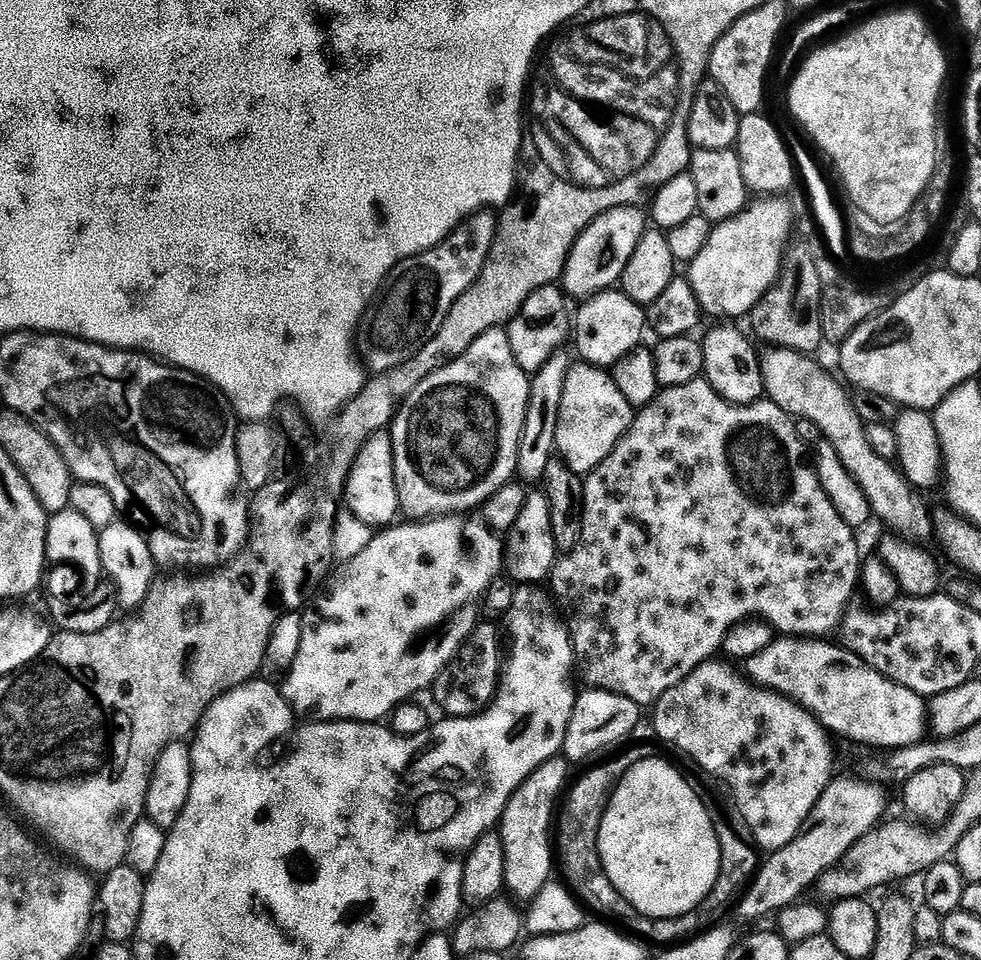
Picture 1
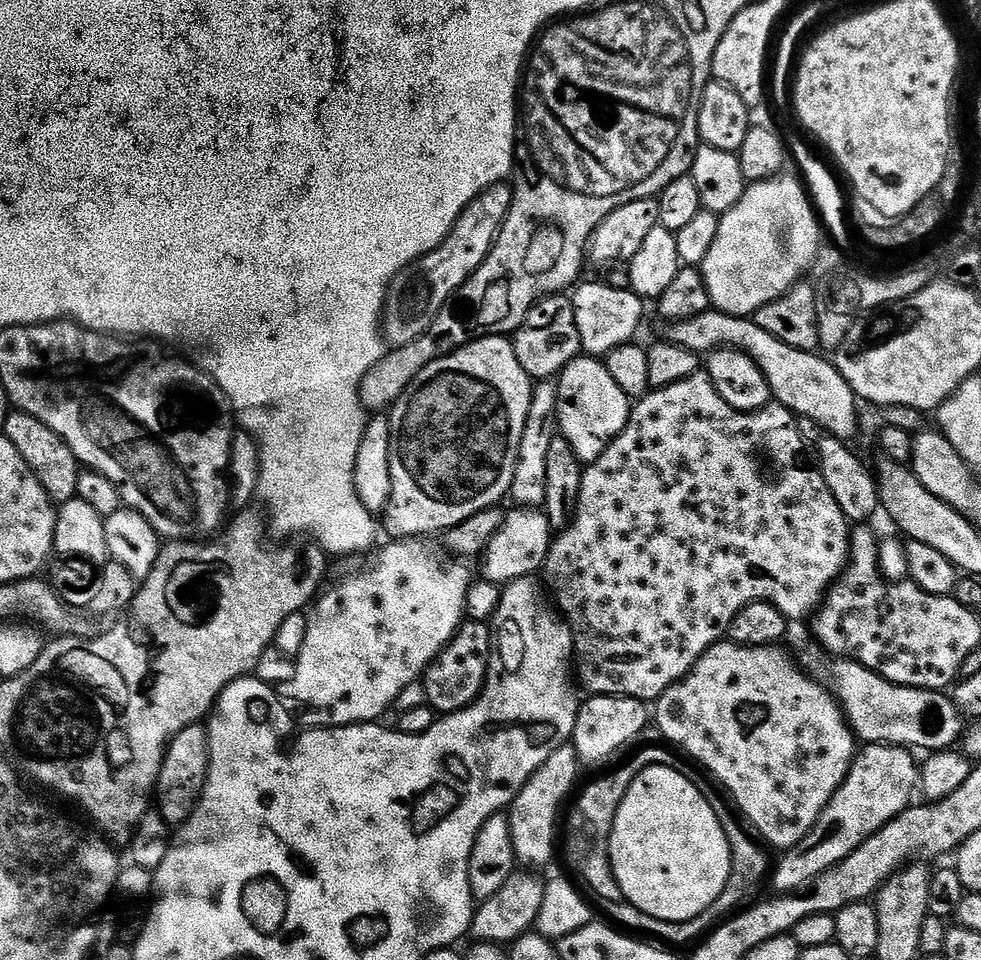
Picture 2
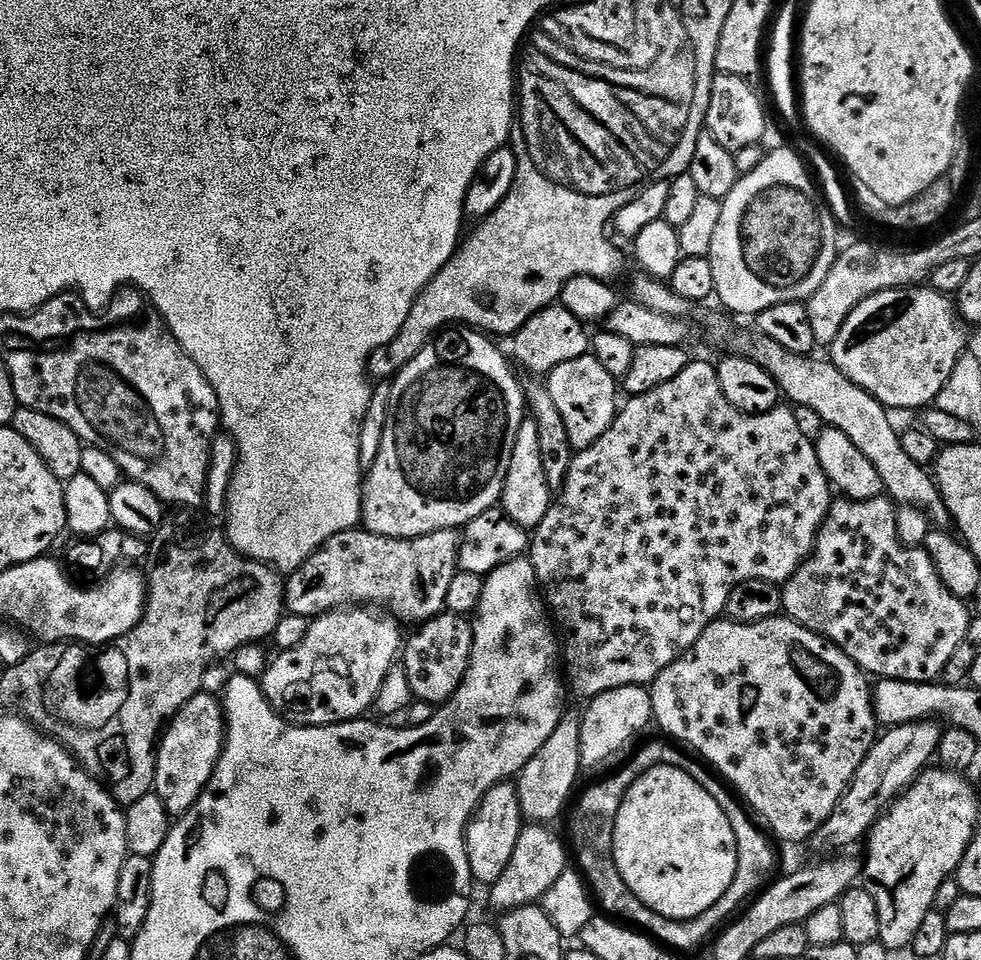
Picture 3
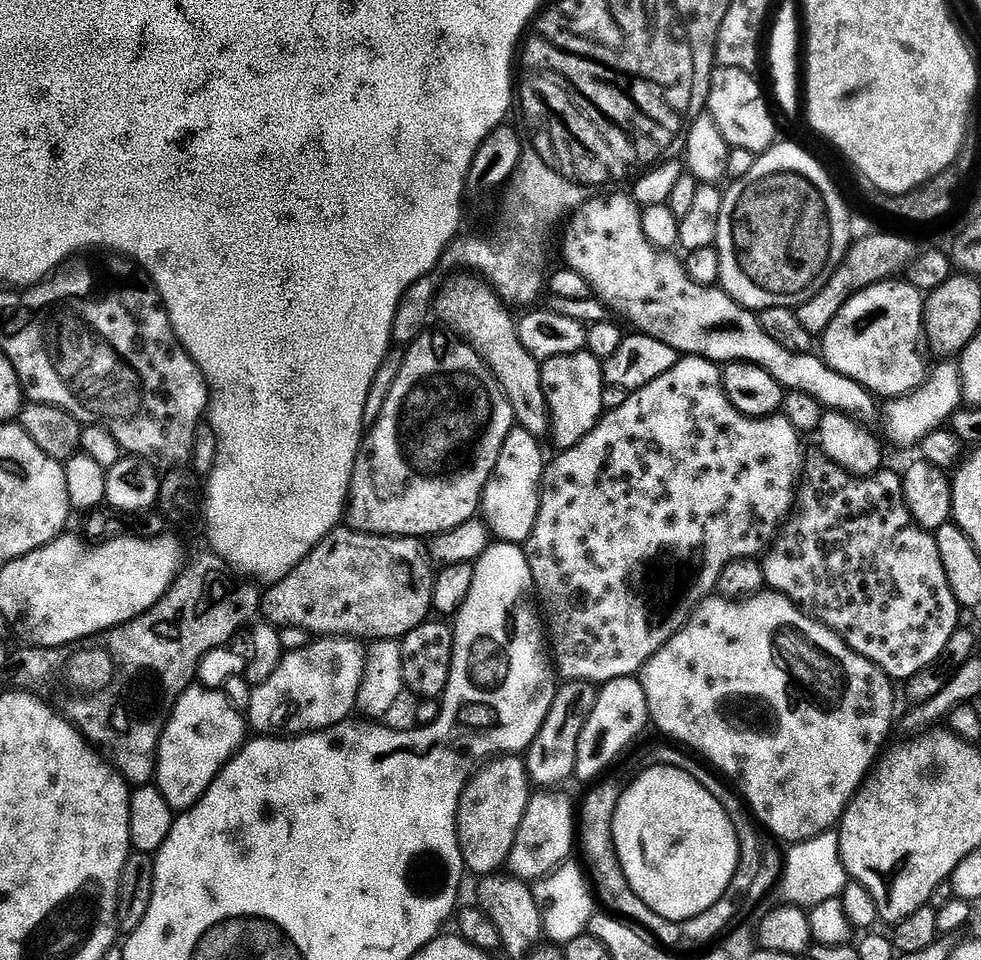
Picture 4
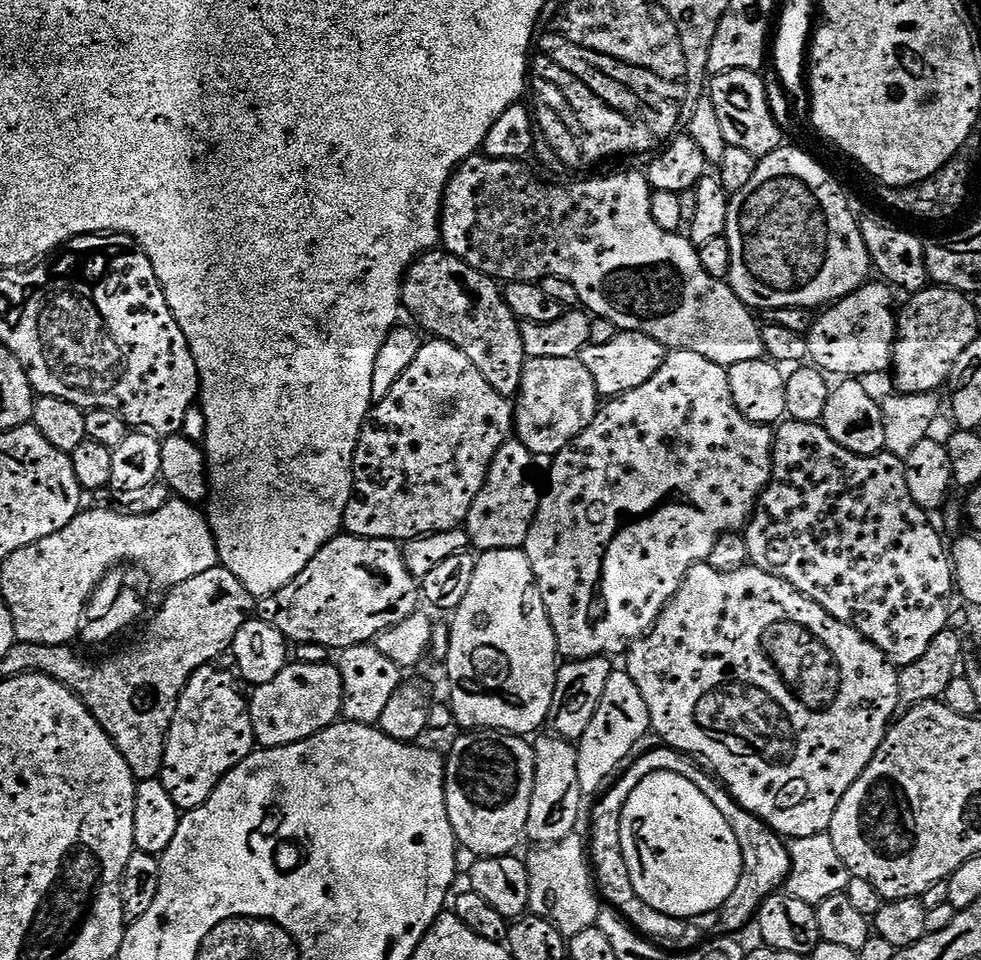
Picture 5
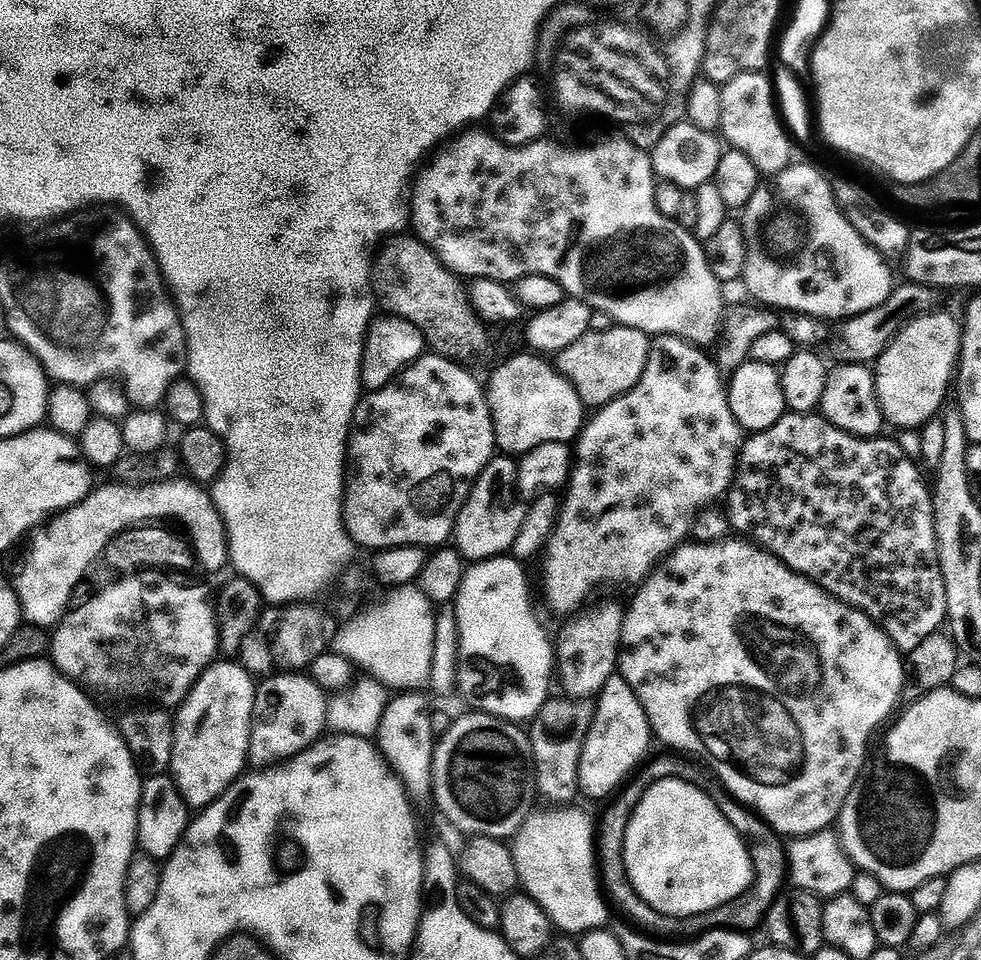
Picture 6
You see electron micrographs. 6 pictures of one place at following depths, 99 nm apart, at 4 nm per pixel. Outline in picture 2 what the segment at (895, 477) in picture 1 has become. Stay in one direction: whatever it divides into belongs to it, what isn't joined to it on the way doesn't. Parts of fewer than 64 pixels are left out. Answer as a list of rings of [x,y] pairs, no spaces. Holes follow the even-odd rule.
[[[715,310],[703,312],[690,320],[669,323],[667,328],[667,343],[677,344],[697,354],[716,354],[721,350],[743,352],[760,367],[773,397],[779,398],[781,406],[789,408],[797,417],[814,418],[814,422],[818,422],[818,426],[827,435],[834,436],[837,440],[851,441],[851,436],[856,432],[858,397],[831,359],[816,352],[794,350],[794,346],[778,342],[778,338],[774,338],[774,334],[766,334],[766,330],[762,330],[755,319],[731,316]]]

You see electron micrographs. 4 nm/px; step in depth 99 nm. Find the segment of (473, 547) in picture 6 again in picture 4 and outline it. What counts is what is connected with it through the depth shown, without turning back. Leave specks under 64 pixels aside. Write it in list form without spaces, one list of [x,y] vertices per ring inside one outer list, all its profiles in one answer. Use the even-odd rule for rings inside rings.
[[[519,426],[512,428],[502,442],[502,454],[498,454],[498,466],[480,500],[480,512],[489,533],[505,544],[523,545],[532,537],[534,522],[538,518],[540,486],[544,482],[546,455],[540,449],[541,441]]]

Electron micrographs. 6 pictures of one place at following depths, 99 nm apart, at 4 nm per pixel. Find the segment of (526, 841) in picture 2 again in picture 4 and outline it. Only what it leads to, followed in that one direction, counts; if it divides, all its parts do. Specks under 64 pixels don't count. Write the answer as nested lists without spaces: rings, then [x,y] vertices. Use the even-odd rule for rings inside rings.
[[[573,680],[564,682],[556,689],[556,697],[550,706],[550,714],[546,714],[546,722],[542,722],[542,730],[534,738],[534,742],[526,753],[528,774],[533,785],[550,790],[560,786],[563,780],[572,780],[576,775],[576,759],[578,758],[578,738],[582,738],[582,730],[590,718],[596,705],[597,685],[591,680]]]

